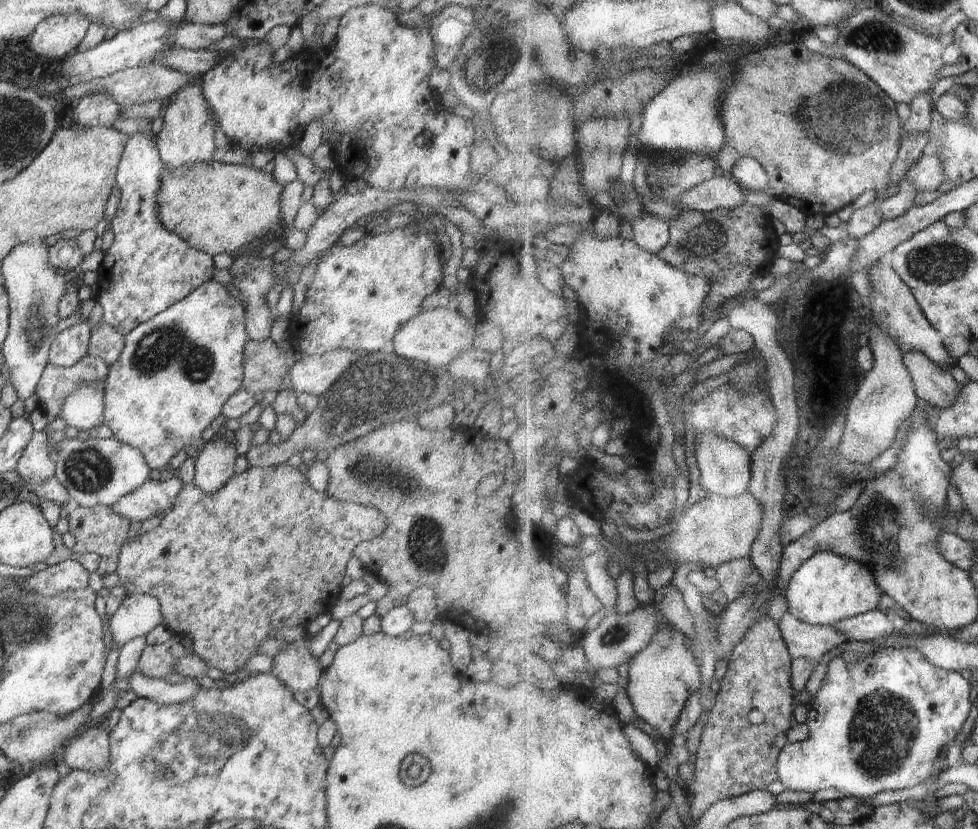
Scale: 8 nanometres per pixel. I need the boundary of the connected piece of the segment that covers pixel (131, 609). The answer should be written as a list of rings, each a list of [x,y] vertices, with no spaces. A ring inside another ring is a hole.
[[[130,595],[108,620],[109,643],[124,647],[134,638],[146,637],[162,623],[162,608],[155,597]]]

